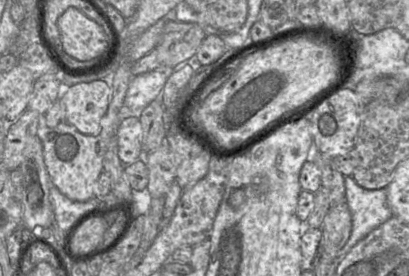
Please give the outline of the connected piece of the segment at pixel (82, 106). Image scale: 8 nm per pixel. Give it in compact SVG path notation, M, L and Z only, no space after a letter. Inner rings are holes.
M95 80L65 86L60 101L67 123L82 134L96 136L101 132L101 118L106 114L111 98L110 81Z

